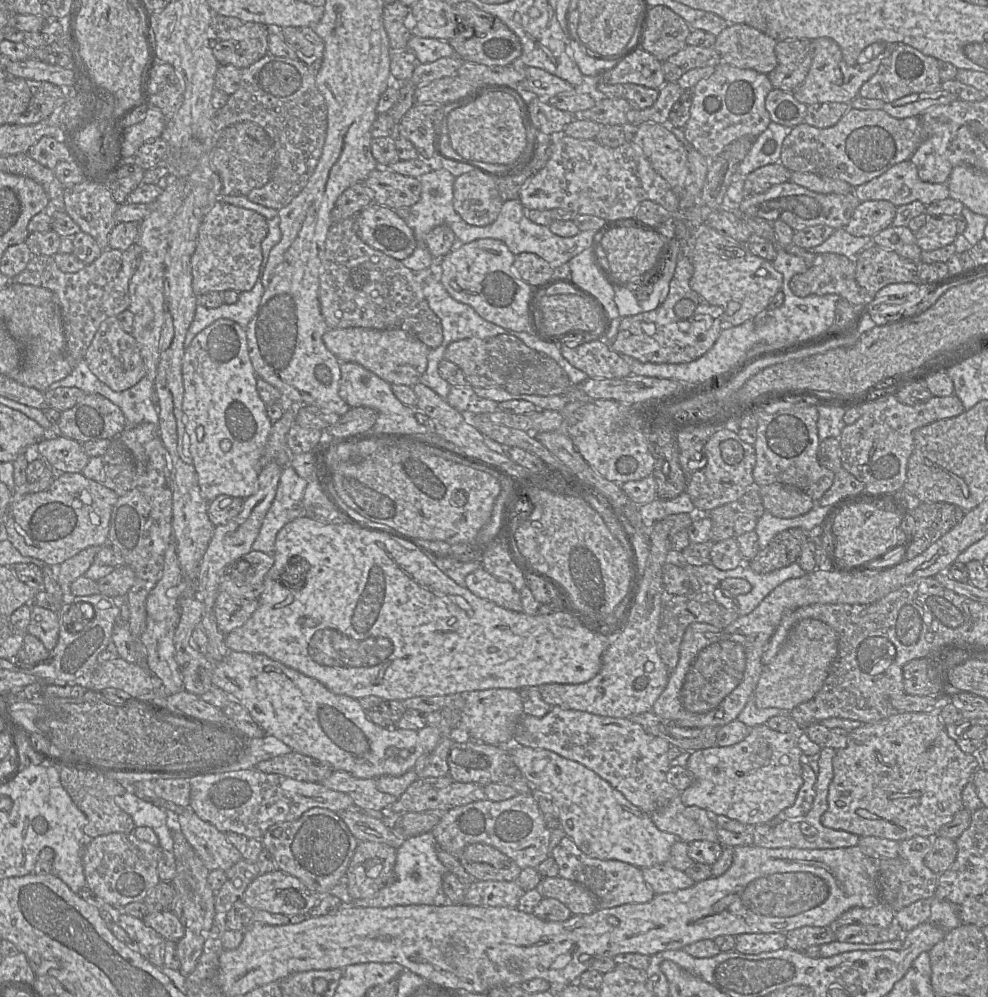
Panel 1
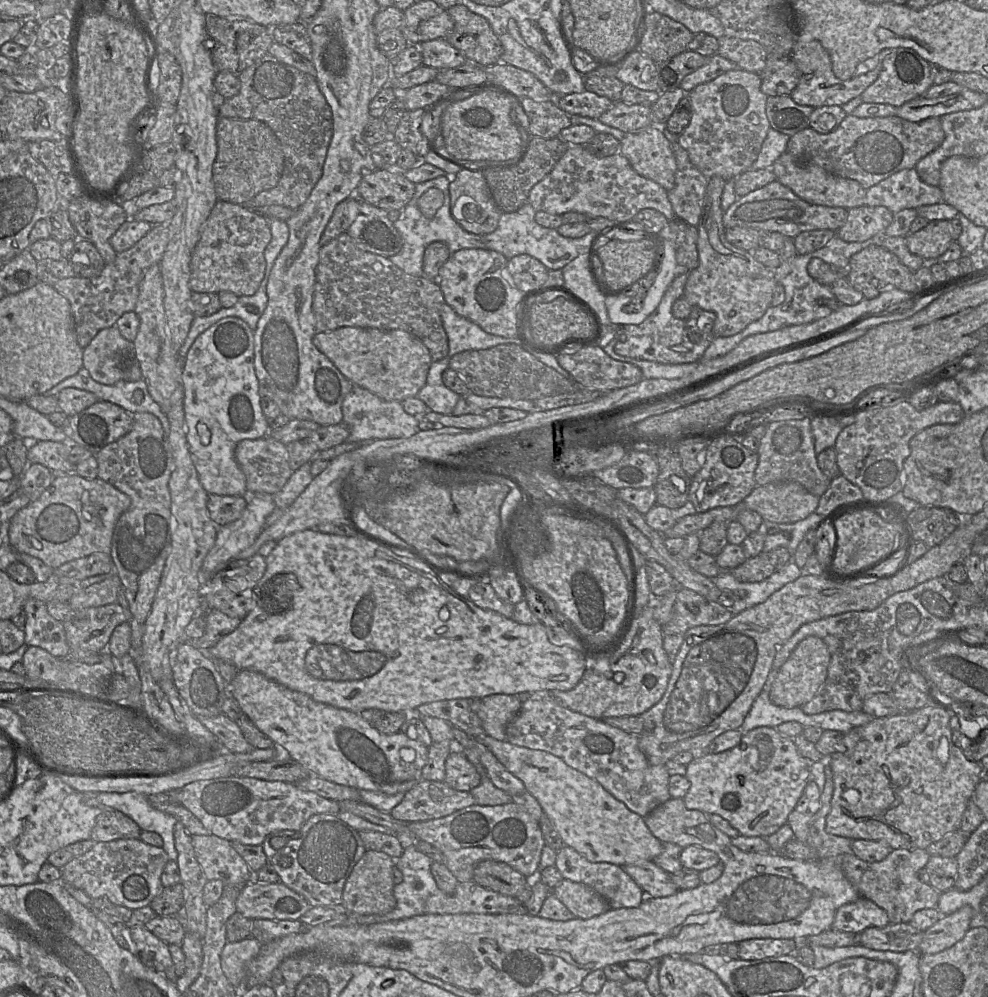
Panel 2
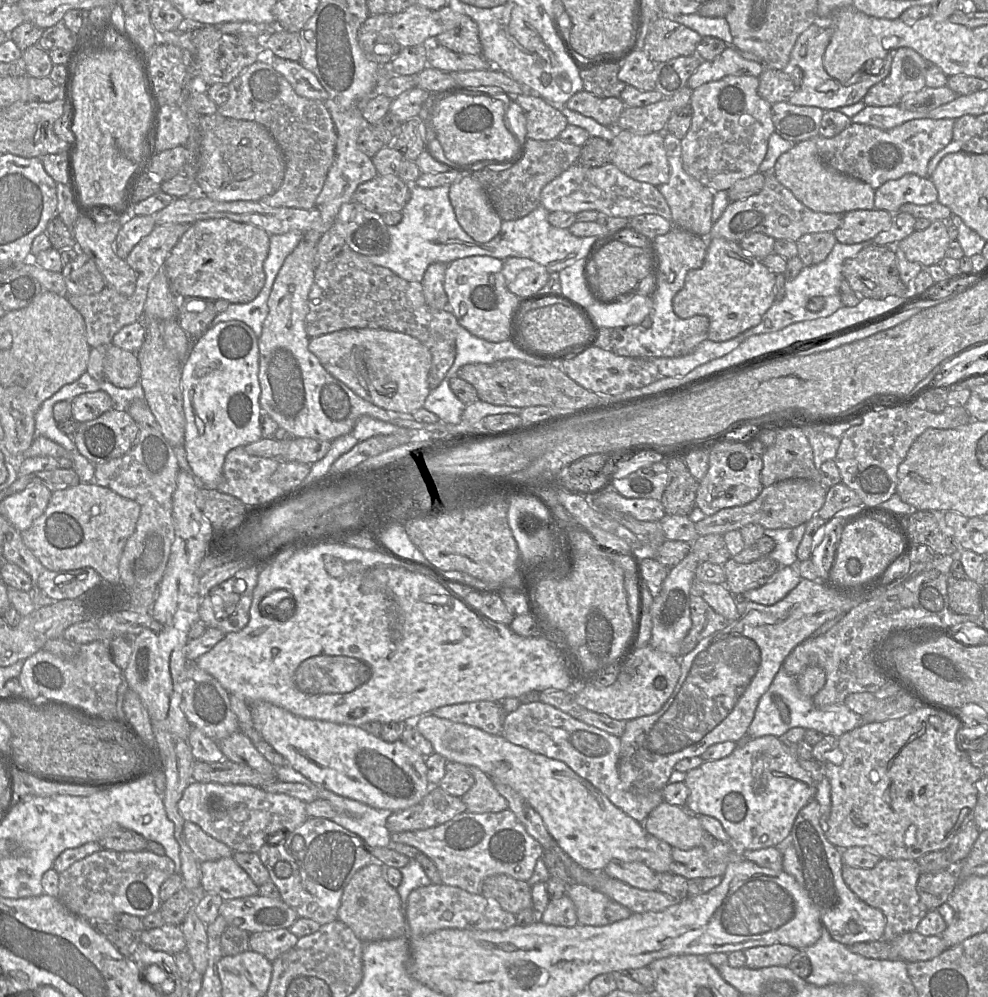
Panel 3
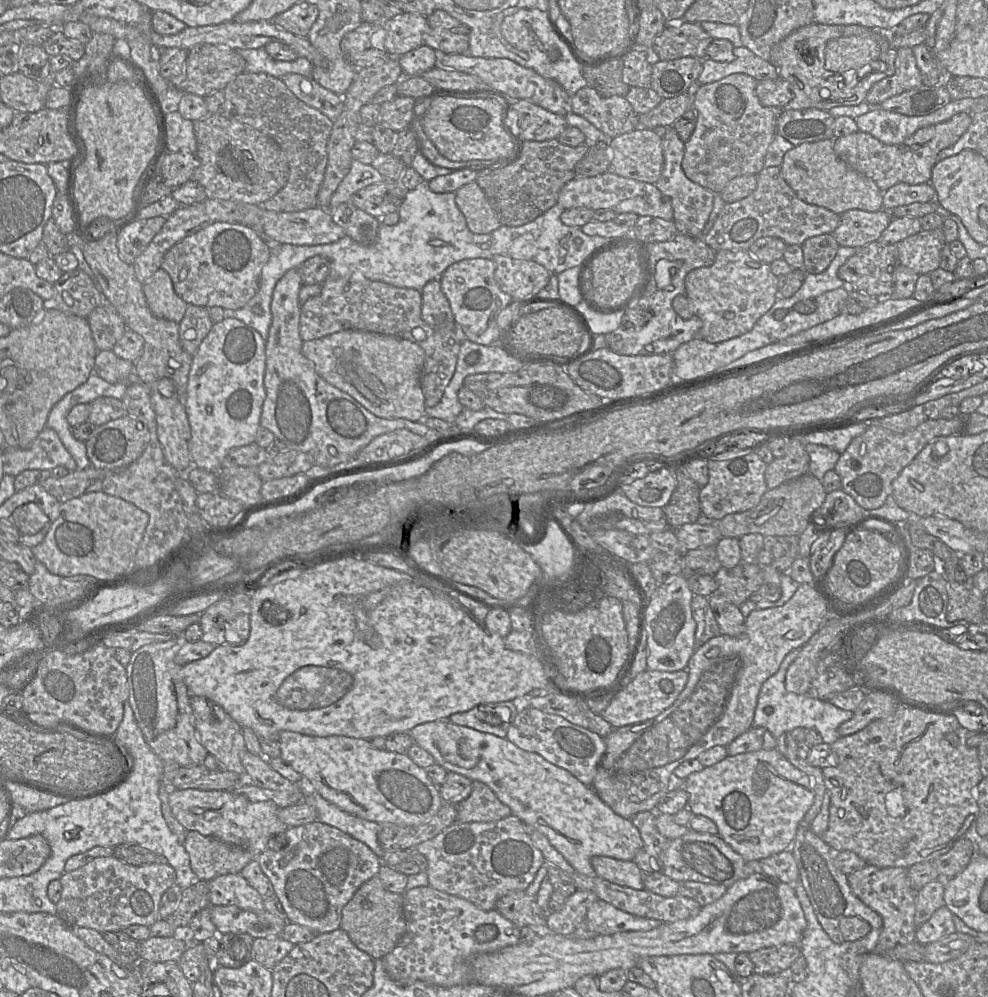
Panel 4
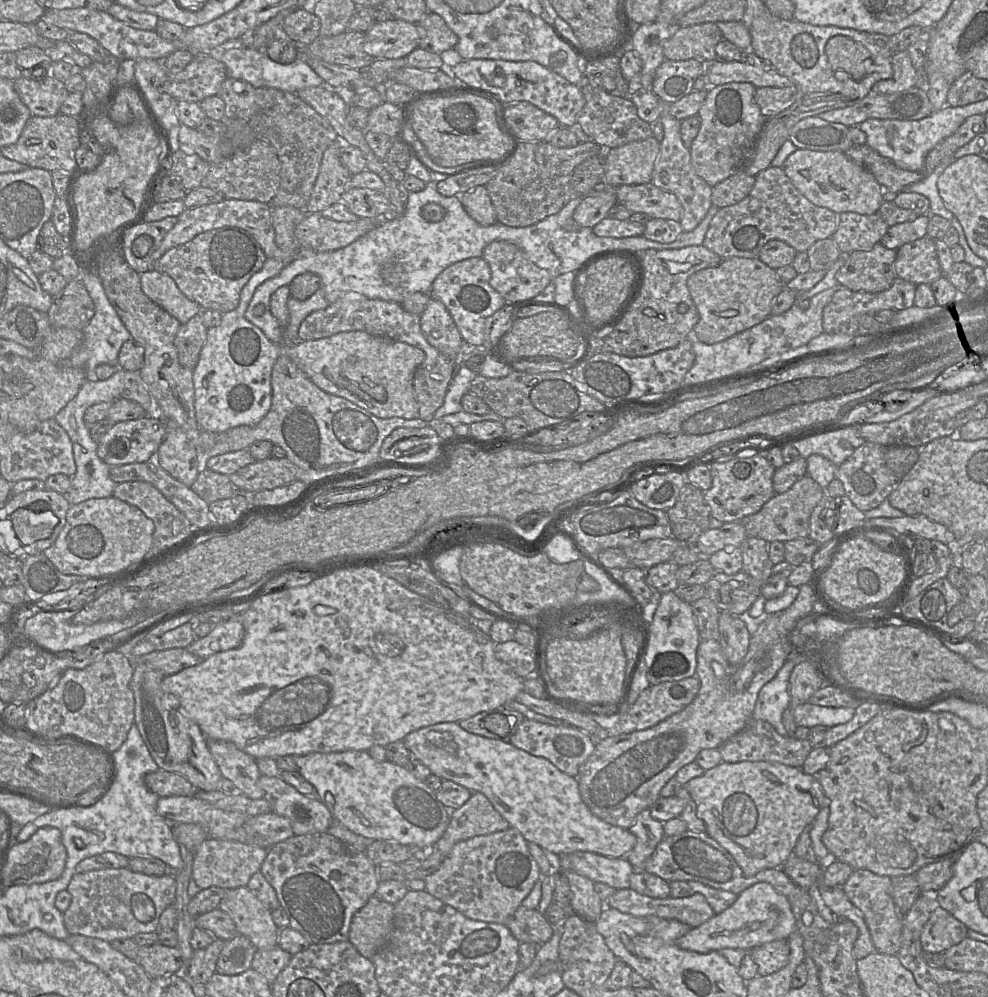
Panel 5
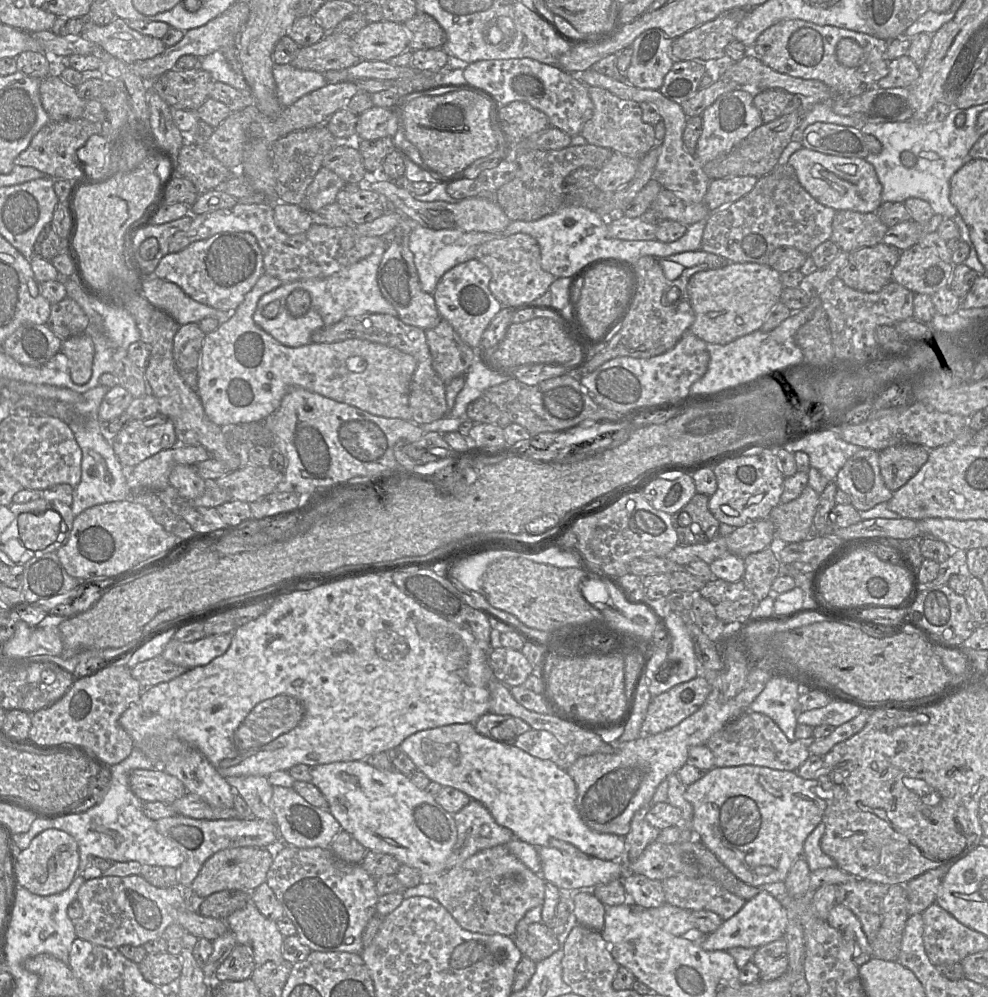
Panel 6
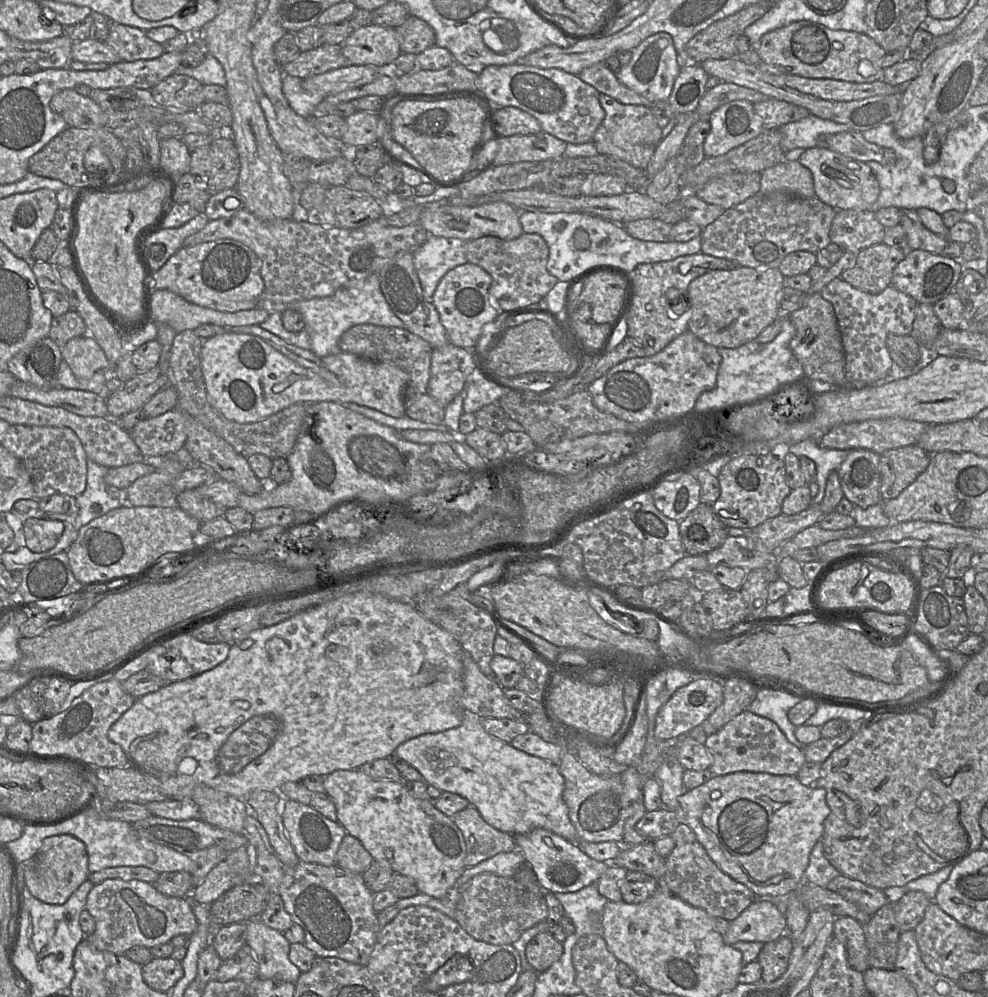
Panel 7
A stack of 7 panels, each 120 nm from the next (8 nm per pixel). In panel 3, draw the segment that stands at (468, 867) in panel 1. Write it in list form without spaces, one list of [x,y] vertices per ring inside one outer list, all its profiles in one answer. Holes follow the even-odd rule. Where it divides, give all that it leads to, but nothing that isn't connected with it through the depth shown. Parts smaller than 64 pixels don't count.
[[[495,874],[487,877],[481,894],[494,899],[505,910],[514,915],[532,907],[531,887],[527,881],[517,880],[506,874]]]

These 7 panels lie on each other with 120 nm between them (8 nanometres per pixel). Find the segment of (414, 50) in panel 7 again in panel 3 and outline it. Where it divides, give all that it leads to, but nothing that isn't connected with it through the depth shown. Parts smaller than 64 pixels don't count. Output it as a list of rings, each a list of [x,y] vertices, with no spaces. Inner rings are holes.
[[[447,5],[434,12],[436,20],[442,26],[442,32],[432,43],[457,53],[482,54],[478,25],[472,18],[455,12]]]

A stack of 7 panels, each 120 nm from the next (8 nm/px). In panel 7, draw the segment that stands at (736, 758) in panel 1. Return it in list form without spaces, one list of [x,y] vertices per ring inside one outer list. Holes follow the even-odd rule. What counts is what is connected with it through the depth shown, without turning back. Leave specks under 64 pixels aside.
[[[738,771],[714,775],[704,784],[686,790],[679,797],[681,820],[693,830],[698,841],[719,868],[736,881],[745,884],[762,899],[784,899],[806,883],[805,870],[810,853],[822,838],[824,821],[830,813],[826,790],[806,786],[794,775]]]

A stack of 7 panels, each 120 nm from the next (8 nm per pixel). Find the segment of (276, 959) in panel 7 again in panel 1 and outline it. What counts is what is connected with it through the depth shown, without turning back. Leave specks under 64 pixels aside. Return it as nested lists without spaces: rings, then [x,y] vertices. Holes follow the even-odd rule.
[[[184,808],[176,819],[185,839],[209,871],[226,871],[243,859],[223,832],[201,820],[192,809]]]

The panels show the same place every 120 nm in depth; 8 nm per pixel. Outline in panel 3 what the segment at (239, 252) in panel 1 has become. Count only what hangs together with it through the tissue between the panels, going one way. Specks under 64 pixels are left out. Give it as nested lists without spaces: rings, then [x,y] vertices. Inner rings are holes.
[[[227,218],[200,220],[189,225],[188,230],[171,249],[163,270],[179,298],[201,297],[213,301],[224,299],[229,303],[248,303],[258,296],[265,283],[263,265],[269,252],[269,237],[259,227]]]

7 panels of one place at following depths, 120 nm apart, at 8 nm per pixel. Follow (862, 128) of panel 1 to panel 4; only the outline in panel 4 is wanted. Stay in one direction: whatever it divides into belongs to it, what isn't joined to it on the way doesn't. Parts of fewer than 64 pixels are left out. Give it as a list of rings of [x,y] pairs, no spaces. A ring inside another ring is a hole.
[[[961,112],[951,119],[923,127],[901,144],[886,145],[872,135],[857,131],[834,138],[833,148],[837,156],[851,168],[872,179],[882,192],[898,183],[918,185],[930,183],[932,169],[940,151],[952,146],[969,128],[972,113]]]

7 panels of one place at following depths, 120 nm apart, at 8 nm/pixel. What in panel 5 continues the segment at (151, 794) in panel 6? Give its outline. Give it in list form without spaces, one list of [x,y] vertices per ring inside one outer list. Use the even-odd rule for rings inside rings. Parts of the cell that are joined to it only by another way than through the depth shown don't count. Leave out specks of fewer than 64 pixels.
[[[159,769],[145,775],[144,783],[154,794],[161,797],[194,796],[198,789],[180,774]]]

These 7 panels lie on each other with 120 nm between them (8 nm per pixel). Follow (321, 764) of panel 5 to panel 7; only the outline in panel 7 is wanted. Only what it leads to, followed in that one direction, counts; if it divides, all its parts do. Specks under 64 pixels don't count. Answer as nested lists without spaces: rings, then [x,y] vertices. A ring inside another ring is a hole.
[[[360,769],[325,775],[326,794],[334,802],[337,822],[357,838],[374,860],[413,878],[419,892],[440,899],[454,887],[466,868],[466,843],[453,819],[434,806],[435,800],[412,796],[405,782],[375,780]]]

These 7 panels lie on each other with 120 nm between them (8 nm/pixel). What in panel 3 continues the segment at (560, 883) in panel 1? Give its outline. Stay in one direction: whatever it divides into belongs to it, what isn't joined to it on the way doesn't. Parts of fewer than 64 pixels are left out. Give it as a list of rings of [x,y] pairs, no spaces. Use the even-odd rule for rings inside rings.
[[[570,883],[566,895],[574,903],[578,923],[582,925],[609,925],[632,914],[626,907],[586,885]]]

